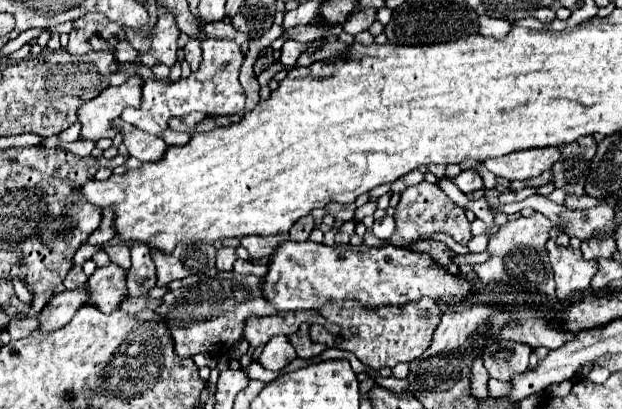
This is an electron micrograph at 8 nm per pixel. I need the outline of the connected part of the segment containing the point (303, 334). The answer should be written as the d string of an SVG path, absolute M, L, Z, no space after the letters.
M302 323L300 329L298 329L298 333L294 333L294 335L288 337L288 341L294 345L298 357L302 357L302 359L316 357L316 355L320 355L320 353L326 349L324 345L310 341L310 337L308 337L308 327L310 327L308 323Z

